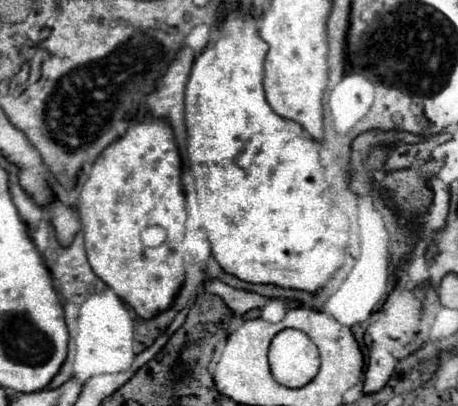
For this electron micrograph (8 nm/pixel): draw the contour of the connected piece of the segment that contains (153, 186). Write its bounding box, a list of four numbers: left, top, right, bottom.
[77,115,187,319]

